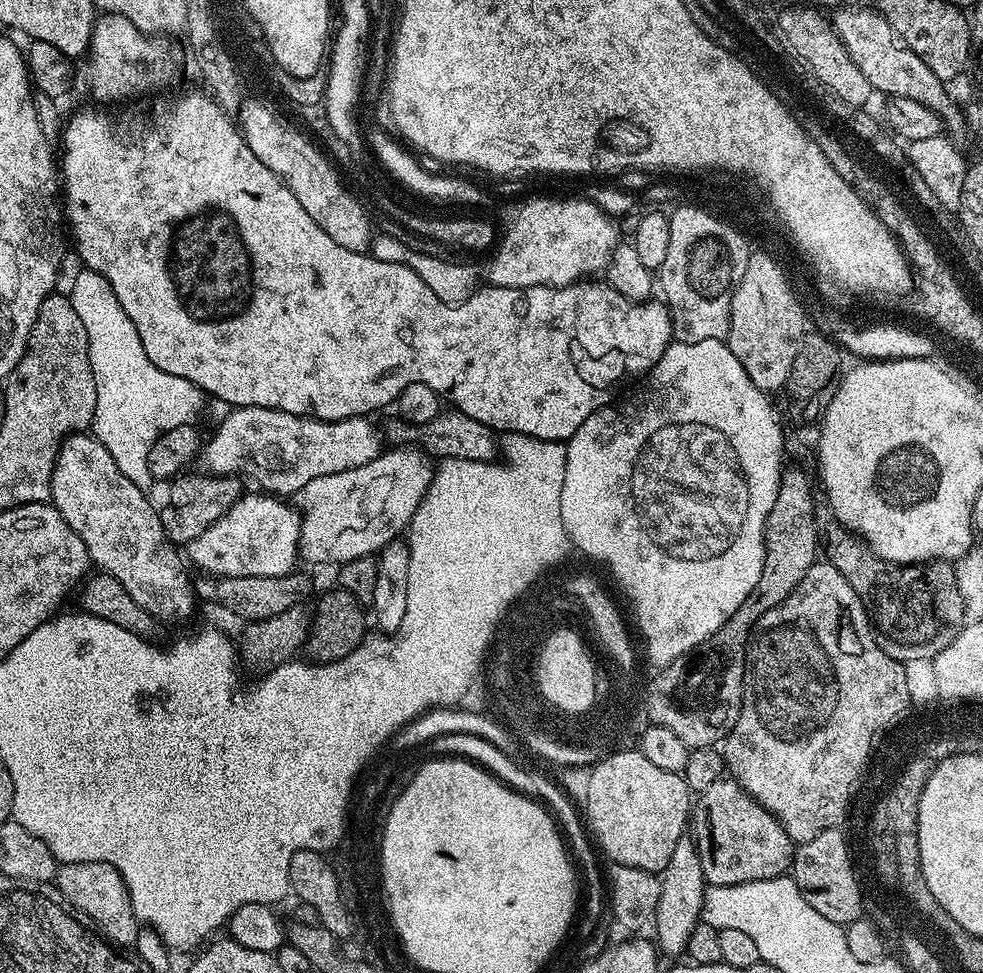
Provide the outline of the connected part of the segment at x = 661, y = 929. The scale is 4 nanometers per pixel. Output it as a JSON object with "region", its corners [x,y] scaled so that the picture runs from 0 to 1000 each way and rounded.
{"region":[[[697,857],[686,872],[682,886],[677,890],[672,909],[672,922],[669,923],[668,935],[665,942],[667,952],[666,969],[670,977],[680,983],[688,983],[701,973],[703,960],[709,950],[713,949],[716,936],[716,919],[718,916],[718,891],[712,885],[712,876],[703,863],[703,858]]]}

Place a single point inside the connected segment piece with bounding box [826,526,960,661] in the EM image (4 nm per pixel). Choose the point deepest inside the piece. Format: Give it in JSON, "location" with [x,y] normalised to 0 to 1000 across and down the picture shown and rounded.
{"location":[929,624]}

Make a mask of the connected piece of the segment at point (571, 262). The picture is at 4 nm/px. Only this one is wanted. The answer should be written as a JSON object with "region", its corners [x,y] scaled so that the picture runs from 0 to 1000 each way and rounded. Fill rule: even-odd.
{"region":[[[553,201],[550,206],[541,206],[530,212],[525,227],[514,243],[512,239],[496,284],[494,280],[495,291],[506,296],[530,298],[552,292],[572,296],[601,285],[598,284],[601,280],[613,281],[629,250],[627,230],[624,223],[595,203],[561,206]],[[553,234],[557,237],[557,247],[553,247]]]}

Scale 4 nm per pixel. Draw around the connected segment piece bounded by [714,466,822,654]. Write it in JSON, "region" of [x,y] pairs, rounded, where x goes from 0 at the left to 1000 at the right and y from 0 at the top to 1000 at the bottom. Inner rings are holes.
{"region":[[[799,480],[793,486],[793,503],[783,526],[781,540],[777,546],[777,585],[769,605],[755,619],[755,623],[732,644],[728,651],[728,662],[739,658],[741,668],[751,668],[751,672],[760,672],[761,656],[765,645],[775,631],[787,623],[796,621],[800,614],[820,594],[826,580],[831,579],[830,562],[836,559],[836,547],[830,544],[830,514],[826,511],[826,493],[814,481]]]}

